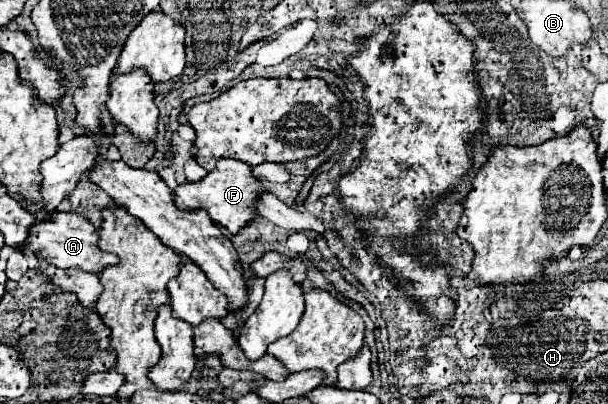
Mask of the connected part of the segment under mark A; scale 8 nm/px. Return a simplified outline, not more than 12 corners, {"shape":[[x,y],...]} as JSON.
{"shape":[[85,215],[33,225],[23,255],[99,275],[119,257],[101,251]]}

